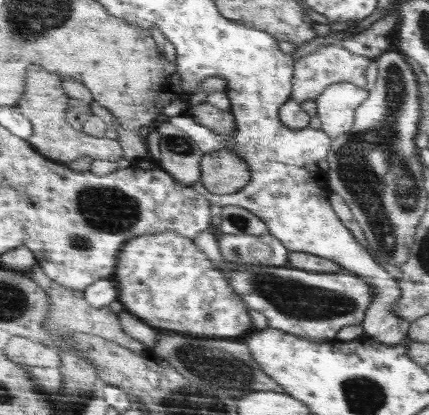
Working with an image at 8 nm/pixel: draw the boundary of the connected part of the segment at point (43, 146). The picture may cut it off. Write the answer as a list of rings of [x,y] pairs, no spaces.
[[[39,65],[28,69],[28,84],[16,107],[22,115],[27,116],[34,124],[34,133],[27,142],[33,145],[43,156],[47,156],[60,164],[72,163],[80,157],[91,157],[94,160],[112,160],[124,157],[124,149],[117,139],[90,136],[74,129],[66,121],[68,97],[62,91],[60,77],[54,72],[44,73],[38,69]]]

